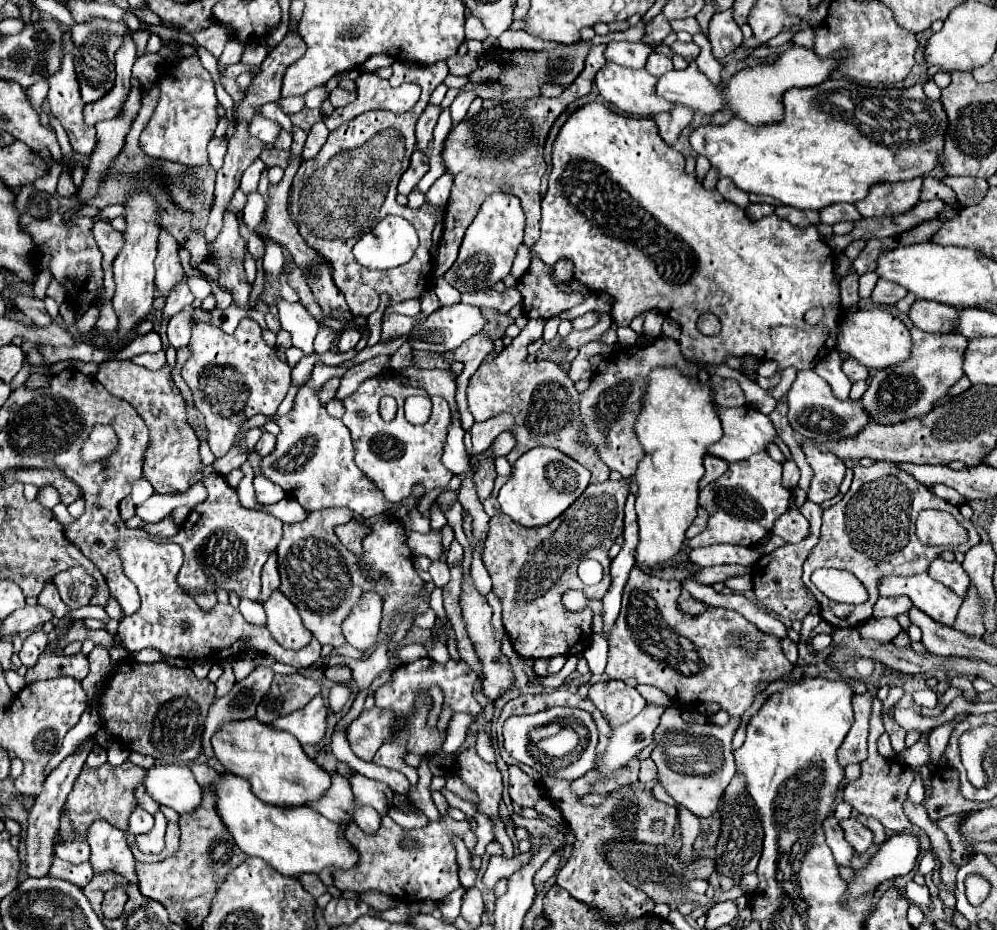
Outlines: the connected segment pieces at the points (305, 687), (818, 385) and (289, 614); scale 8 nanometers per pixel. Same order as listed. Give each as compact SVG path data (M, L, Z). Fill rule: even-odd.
M275 674L265 700L261 700L261 704L257 706L257 720L263 724L269 724L275 718L281 718L295 710L301 710L319 692L321 692L321 686L309 676Z
M799 370L797 380L793 382L791 390L787 392L787 404L789 404L789 424L791 428L815 442L839 442L845 438L851 438L859 434L869 424L869 414L863 410L861 400L837 400L833 396L833 390L821 376L817 376L813 370ZM807 410L807 420L799 420L799 416Z
M275 590L263 606L267 612L265 626L277 644L289 650L301 650L305 644L309 644L309 640L313 640L309 630L303 626L297 608L279 590Z

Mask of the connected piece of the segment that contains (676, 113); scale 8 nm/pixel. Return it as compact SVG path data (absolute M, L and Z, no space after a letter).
M675 104L673 112L669 114L657 114L655 116L655 122L657 122L657 128L659 128L659 136L665 140L665 144L673 146L681 134L681 130L685 126L689 126L689 122L693 120L693 110L683 106L683 104Z

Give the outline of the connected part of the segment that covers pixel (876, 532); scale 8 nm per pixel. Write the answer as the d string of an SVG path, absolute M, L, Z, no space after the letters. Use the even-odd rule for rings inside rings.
M875 462L873 466L865 468L861 464L853 464L853 482L849 492L831 508L823 512L823 526L821 526L821 542L813 548L809 554L805 566L803 566L803 582L805 586L815 594L819 602L819 614L825 622L833 624L835 628L855 628L857 624L871 618L873 604L879 598L877 586L881 584L881 578L887 574L897 576L913 576L927 572L929 564L943 551L967 552L973 548L981 538L977 534L977 528L971 520L963 518L959 514L959 508L945 502L943 498L935 496L929 488L919 484L913 476L897 468L893 462ZM937 508L951 512L969 532L969 542L960 546L923 546L915 536L915 520L921 510ZM817 568L839 568L847 570L853 576L859 578L859 582L867 588L869 600L861 606L851 604L839 604L829 600L825 594L815 592L815 584L811 582L811 574Z

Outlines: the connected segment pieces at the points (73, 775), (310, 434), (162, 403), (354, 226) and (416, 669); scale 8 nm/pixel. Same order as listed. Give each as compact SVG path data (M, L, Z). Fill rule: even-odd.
M85 740L71 756L67 756L55 770L49 772L45 784L43 784L43 792L41 796L35 800L31 812L29 812L29 818L27 818L27 838L25 838L25 844L27 844L27 858L25 858L25 872L27 876L45 876L49 874L49 868L51 868L51 862L53 862L53 846L57 844L57 832L59 832L59 816L61 816L61 810L65 806L65 800L81 772L81 768L85 766L85 758L89 754L89 740Z
M402 336L387 343L379 342L360 351L350 361L343 362L339 366L325 366L315 364L311 380L299 388L293 408L277 418L277 424L281 428L277 436L277 448L271 456L265 456L261 460L263 476L271 482L279 484L287 494L291 492L291 498L295 498L305 510L325 510L325 508L339 508L345 506L353 510L355 514L361 514L363 518L371 518L377 514L383 514L391 508L391 504L381 496L381 490L373 480L365 478L363 472L353 462L353 442L347 426L339 418L331 418L325 410L325 406L317 398L317 390L335 376L343 376L353 365L363 363L379 355L392 356L405 342Z
M105 360L99 364L97 380L117 398L127 400L137 414L149 426L149 448L145 452L143 476L153 484L155 492L171 494L171 492L185 492L189 488L189 478L197 474L203 464L199 458L199 440L193 428L187 422L187 408L185 400L171 378L169 366L151 372L143 366L133 364L131 360Z
M395 62L389 84L397 88L403 82L415 82L423 90L413 110L405 114L393 114L389 110L369 110L359 114L339 130L331 132L321 152L313 160L303 162L297 176L293 178L293 186L289 192L291 220L297 224L303 240L311 248L321 252L329 262L333 270L333 282L345 296L355 316L367 318L371 312L375 312L379 308L381 294L389 296L389 304L397 304L419 298L433 286L433 264L429 254L431 232L435 224L443 220L445 204L435 208L424 203L421 208L411 210L409 206L397 204L395 196L401 172L409 168L409 158L415 150L415 122L425 110L431 92L447 78L447 74L449 70L445 62L419 68L407 68L405 64ZM385 214L407 218L417 228L421 244L415 256L403 266L397 266L393 270L367 270L355 260L351 248L369 228L383 220Z
M421 658L421 660L415 660L411 664L403 664L399 666L395 672L393 672L393 678L381 686L377 692L375 692L375 704L379 708L389 708L389 710L395 710L395 714L405 720L407 714L413 710L413 700L419 692L429 692L429 688L433 684L441 686L443 694L445 694L445 704L449 704L453 708L453 712L469 712L469 714L481 714L483 708L477 704L477 700L473 698L473 684L477 682L477 676L475 672L463 662L455 662L455 660L449 660L447 664L437 664L435 660L431 658Z

